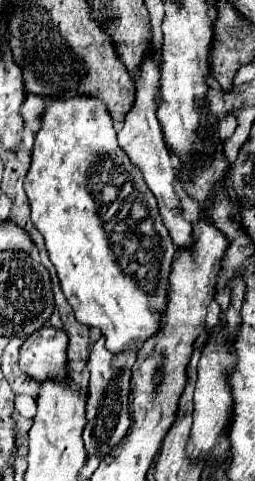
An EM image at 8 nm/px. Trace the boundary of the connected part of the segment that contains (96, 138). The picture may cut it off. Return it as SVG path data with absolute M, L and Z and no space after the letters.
M89 95L43 97L43 103L45 103L45 111L39 117L41 127L35 133L35 145L33 145L33 153L31 153L31 167L29 167L29 173L25 177L25 191L27 191L29 203L31 203L31 221L33 221L35 229L45 239L49 259L57 269L63 295L67 297L69 305L73 307L75 319L83 325L99 327L101 333L107 339L107 349L111 353L125 351L131 345L141 345L151 335L155 335L157 329L159 329L159 317L161 317L161 311L165 309L167 291L169 291L169 271L171 271L171 261L173 261L173 255L175 255L175 245L173 245L173 241L171 241L171 237L169 237L169 233L163 225L161 213L157 209L155 195L149 191L147 183L143 181L143 175L141 175L139 167L133 167L133 163L129 161L125 151L121 151L121 147L117 143L117 133L113 129L113 123L111 123L111 117L109 117L109 111L107 111L105 103L95 99L95 97L89 97Z

